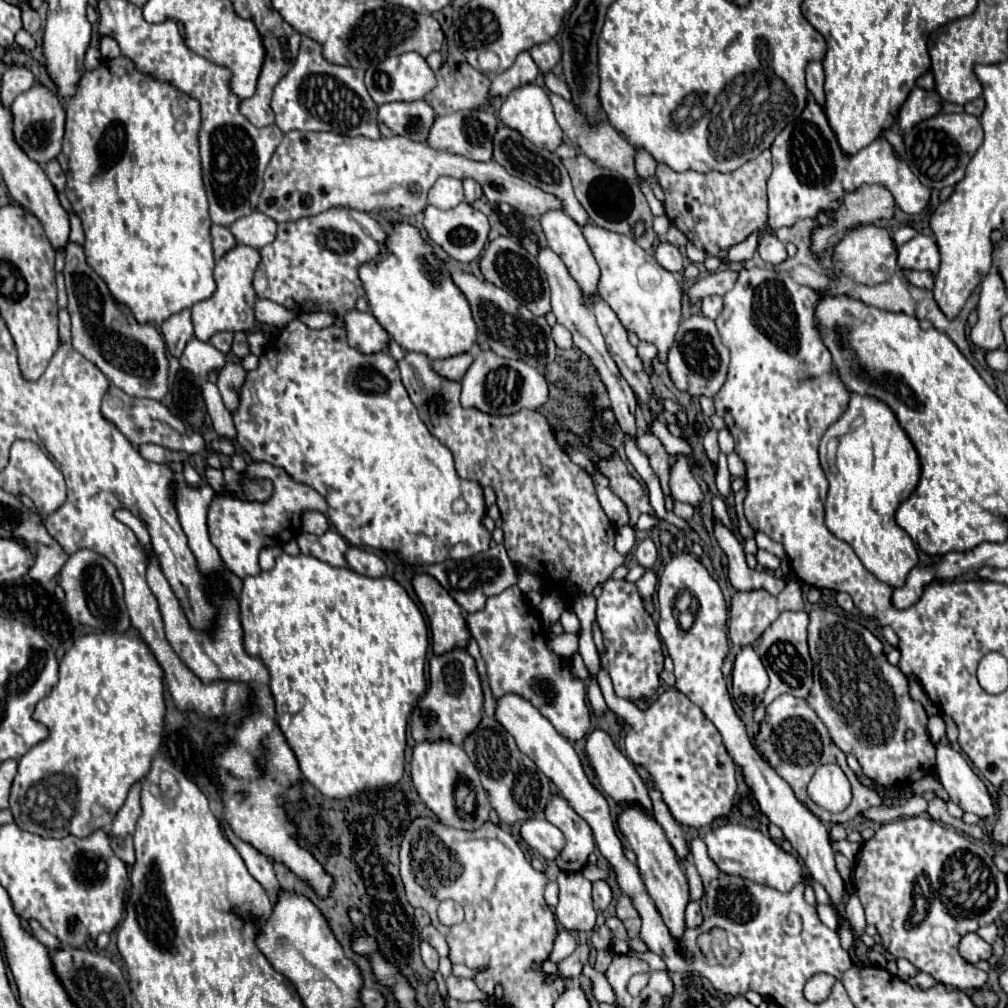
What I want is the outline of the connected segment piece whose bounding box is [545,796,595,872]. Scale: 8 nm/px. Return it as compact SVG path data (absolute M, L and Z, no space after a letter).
M555 796L547 804L545 818L565 834L565 848L557 856L555 864L561 870L579 872L587 864L587 856L595 850L595 840L589 824L561 798Z

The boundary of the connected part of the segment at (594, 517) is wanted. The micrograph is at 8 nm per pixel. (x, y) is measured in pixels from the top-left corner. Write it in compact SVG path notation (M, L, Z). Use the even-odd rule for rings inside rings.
M409 352L397 364L403 386L407 388L409 398L419 410L423 422L431 434L453 452L457 474L465 480L477 480L481 486L491 486L495 490L497 506L503 518L503 544L513 562L521 562L527 570L541 574L545 582L551 582L551 586L545 588L555 590L565 598L575 594L591 594L597 584L605 582L611 572L625 562L625 556L621 556L613 546L615 526L597 500L595 482L561 450L551 434L549 422L539 412L521 410L511 416L491 416L475 408L463 408L459 402L461 382L451 382L435 374L425 354Z

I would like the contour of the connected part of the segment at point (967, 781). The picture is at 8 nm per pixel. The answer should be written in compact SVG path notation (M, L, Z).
M937 744L937 770L943 782L943 788L949 794L949 800L961 806L965 812L991 818L995 814L993 798L989 796L983 780L971 770L965 758L955 752L951 746Z

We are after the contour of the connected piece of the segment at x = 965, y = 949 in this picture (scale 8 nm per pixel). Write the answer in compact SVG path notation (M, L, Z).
M965 934L965 936L961 938L961 942L959 942L959 954L961 954L967 962L975 964L975 962L979 962L979 960L989 960L989 956L991 956L991 946L989 946L983 938L979 938L977 934Z

